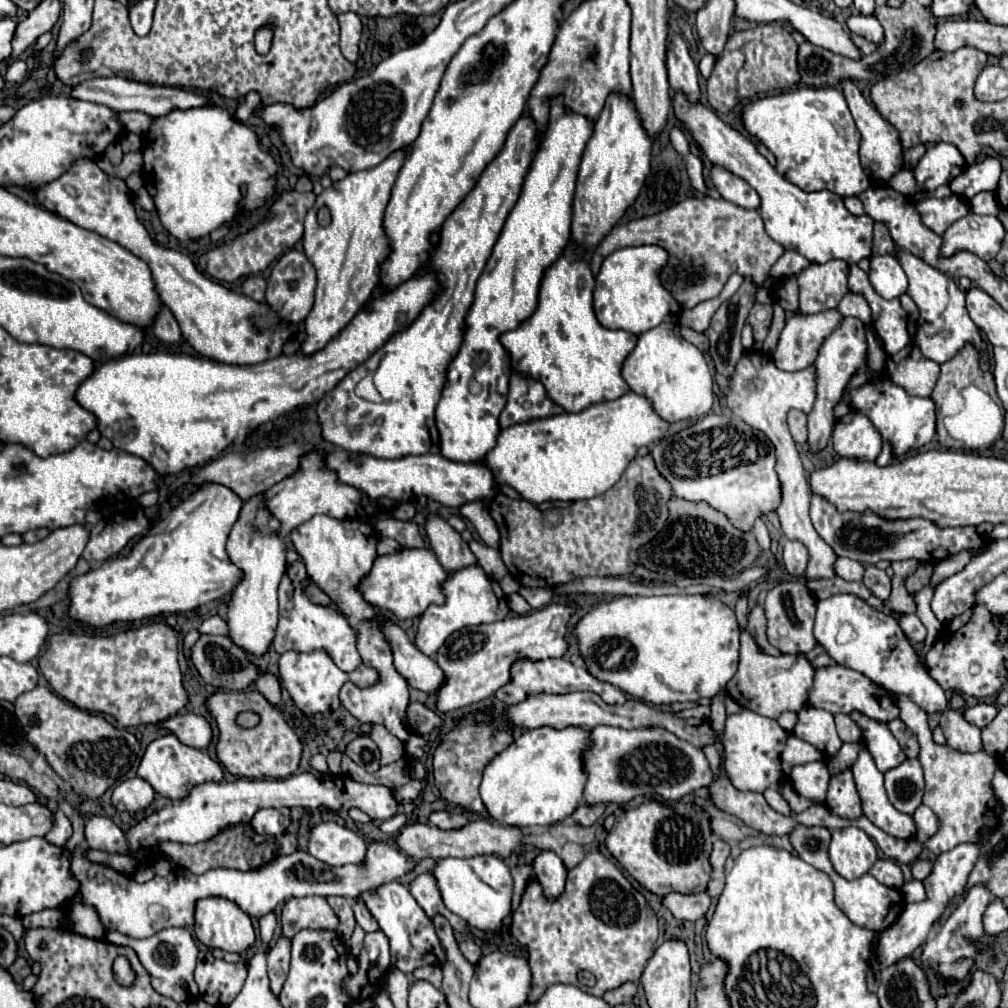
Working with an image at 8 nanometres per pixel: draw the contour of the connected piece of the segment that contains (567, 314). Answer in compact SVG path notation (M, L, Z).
M567 245L561 259L545 271L535 313L517 329L501 335L501 343L511 355L511 367L543 381L547 395L569 413L579 413L591 403L611 401L629 393L621 369L637 345L637 335L599 325L591 303L593 287L595 279L589 263L581 259L575 245Z

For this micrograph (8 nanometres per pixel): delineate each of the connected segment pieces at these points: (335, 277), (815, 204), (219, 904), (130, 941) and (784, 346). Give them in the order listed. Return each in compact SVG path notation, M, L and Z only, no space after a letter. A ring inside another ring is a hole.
M395 151L375 169L349 173L343 181L337 181L325 189L307 213L303 247L305 255L317 269L317 291L315 305L305 319L305 341L299 349L301 355L321 351L351 323L351 319L373 295L373 289L377 289L379 265L389 253L389 241L383 231L383 213L403 159L405 151ZM321 207L331 211L331 223L327 227L319 227L317 223L317 211Z
M675 91L671 93L671 103L675 109L675 117L685 125L691 139L699 145L701 153L713 165L721 165L737 177L745 179L759 193L763 203L759 211L765 221L765 231L771 239L775 239L789 251L801 253L811 263L827 263L831 259L841 259L853 265L859 263L863 257L871 255L871 217L851 215L843 205L843 197L831 191L805 193L799 187L791 185L771 167L771 163L763 155L757 153L757 147L747 137L725 125L713 109L703 107L699 101L689 101L687 95Z
M209 897L197 901L195 909L195 935L205 947L217 947L229 953L247 953L249 947L255 945L255 929L245 911L241 911L233 901L221 897Z
M181 927L163 929L163 931L159 931L159 933L155 933L147 939L133 939L133 937L127 937L119 931L111 931L105 937L107 937L109 943L131 947L137 953L141 965L151 975L151 985L157 993L163 993L165 997L171 997L175 1001L193 1001L193 999L199 997L197 985L195 985L195 979L193 979L199 949L197 949L197 943L195 943L193 935L187 929L181 929Z
M837 309L815 315L795 313L779 337L779 345L773 353L775 365L781 371L803 371L813 365L823 337L839 325L841 317Z

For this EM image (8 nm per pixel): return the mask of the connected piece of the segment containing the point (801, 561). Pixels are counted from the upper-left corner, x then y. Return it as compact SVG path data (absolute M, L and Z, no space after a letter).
M785 541L783 545L783 565L791 577L803 577L807 567L807 549L799 541Z

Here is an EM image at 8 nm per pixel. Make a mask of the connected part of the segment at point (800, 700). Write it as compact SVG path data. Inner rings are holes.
M743 629L741 631L741 661L739 671L727 685L727 693L745 709L755 711L763 717L777 719L785 711L801 711L807 701L807 689L811 689L811 673L815 669L797 655L779 655L771 657L757 649L753 637Z

